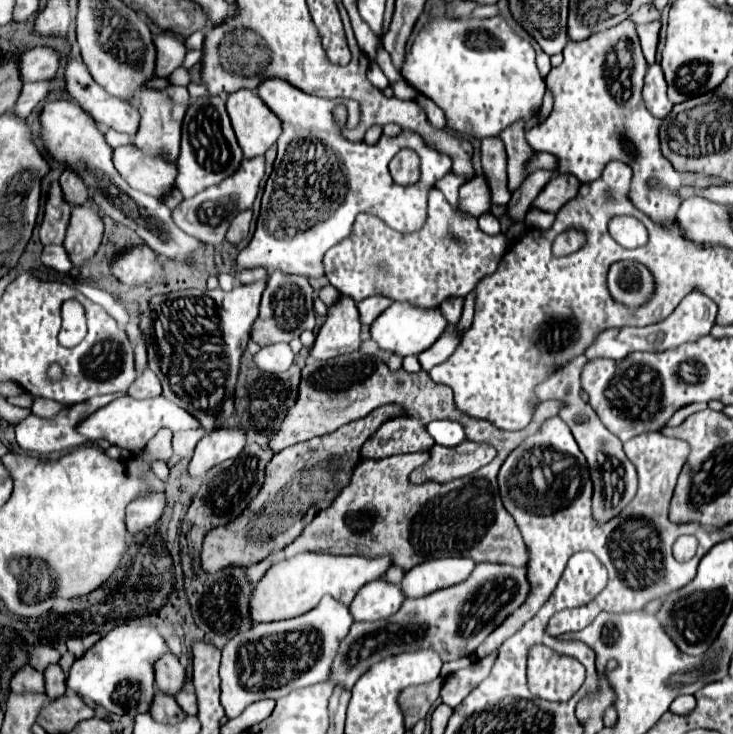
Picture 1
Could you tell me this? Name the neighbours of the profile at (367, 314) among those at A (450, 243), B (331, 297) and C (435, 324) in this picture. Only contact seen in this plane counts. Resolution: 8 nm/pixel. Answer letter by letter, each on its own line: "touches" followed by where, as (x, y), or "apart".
A: touches (377, 294)
B: apart
C: touches (381, 314)

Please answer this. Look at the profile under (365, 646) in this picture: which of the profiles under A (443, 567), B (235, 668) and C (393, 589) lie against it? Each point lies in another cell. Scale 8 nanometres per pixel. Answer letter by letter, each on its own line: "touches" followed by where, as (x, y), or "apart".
A: touches (447, 586)
B: touches (338, 649)
C: touches (383, 618)

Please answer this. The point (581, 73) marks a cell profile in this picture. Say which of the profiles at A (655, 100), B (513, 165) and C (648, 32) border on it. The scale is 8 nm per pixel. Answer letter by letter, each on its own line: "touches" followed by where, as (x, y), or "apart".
A: touches (644, 101)
B: touches (529, 142)
C: touches (639, 43)

